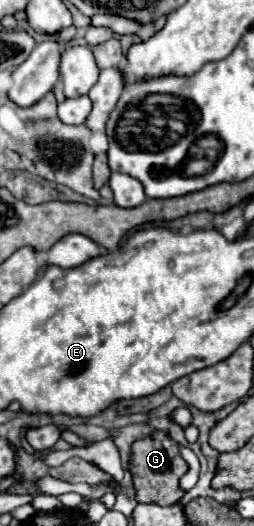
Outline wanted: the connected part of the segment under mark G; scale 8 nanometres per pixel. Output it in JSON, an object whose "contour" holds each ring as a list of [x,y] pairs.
{"contour":[[[154,432],[150,438],[138,440],[132,446],[132,460],[130,470],[134,474],[136,486],[136,500],[138,502],[154,502],[160,506],[172,506],[182,500],[180,478],[188,470],[188,464],[180,456],[180,446],[174,442],[166,432]]]}

